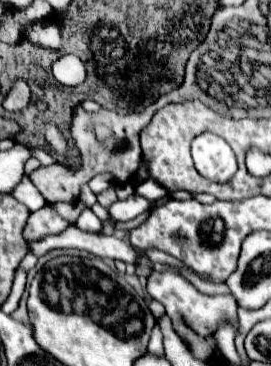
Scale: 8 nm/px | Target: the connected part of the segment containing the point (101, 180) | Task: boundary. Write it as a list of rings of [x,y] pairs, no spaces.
[[[99,174],[89,182],[89,188],[93,188],[95,194],[99,194],[101,190],[106,190],[113,184],[113,178],[109,174]]]

